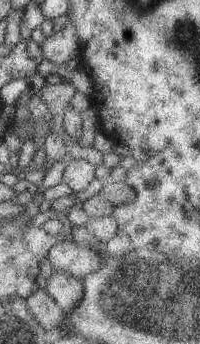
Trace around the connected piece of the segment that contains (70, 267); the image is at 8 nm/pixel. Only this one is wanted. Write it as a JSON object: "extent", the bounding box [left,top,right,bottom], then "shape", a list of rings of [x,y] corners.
{"extent":[48,241,101,281],"shape":[[[61,241],[50,251],[48,258],[55,271],[65,271],[79,281],[101,269],[100,253],[73,241]]]}

